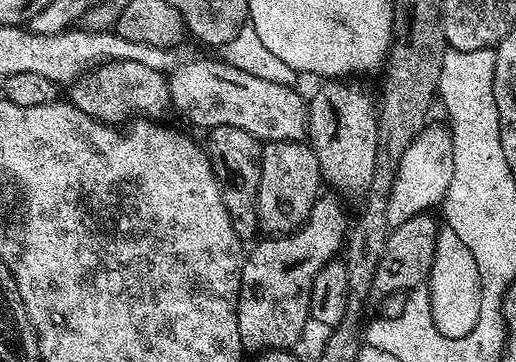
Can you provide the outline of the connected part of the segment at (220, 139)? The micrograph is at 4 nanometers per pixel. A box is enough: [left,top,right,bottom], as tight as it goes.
[206,125,261,242]

